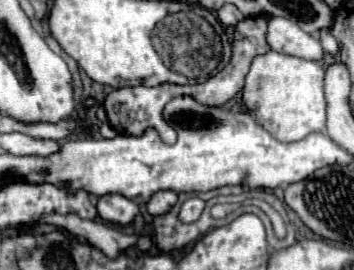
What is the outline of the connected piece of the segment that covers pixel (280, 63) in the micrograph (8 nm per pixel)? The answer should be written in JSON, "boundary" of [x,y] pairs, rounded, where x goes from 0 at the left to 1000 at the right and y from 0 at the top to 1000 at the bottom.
{"boundary":[[[757,189],[740,211],[723,211],[695,278],[684,374],[701,411],[718,419],[718,441],[785,522],[825,530],[847,522],[887,485],[921,470],[921,374],[910,330],[915,248],[893,226],[853,211],[825,211],[780,189]]]}

